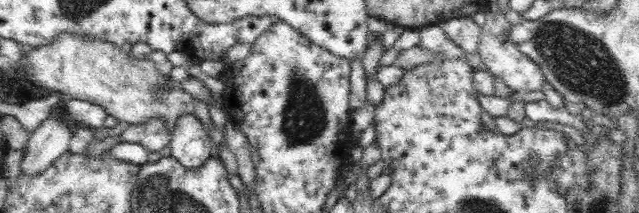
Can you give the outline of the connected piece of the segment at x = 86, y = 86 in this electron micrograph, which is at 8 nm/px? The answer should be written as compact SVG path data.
M62 30L51 42L24 47L18 69L31 83L59 91L66 100L80 99L102 105L109 115L127 124L141 123L153 115L160 115L172 128L179 113L191 113L194 109L193 95L184 92L179 83L175 83L177 86L164 100L159 100L155 91L164 77L156 71L149 58L140 61L132 52L125 53L121 46L83 30Z

